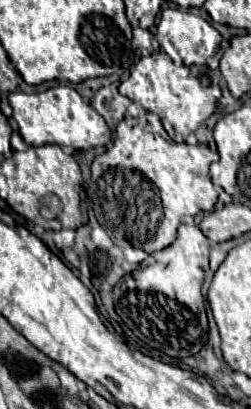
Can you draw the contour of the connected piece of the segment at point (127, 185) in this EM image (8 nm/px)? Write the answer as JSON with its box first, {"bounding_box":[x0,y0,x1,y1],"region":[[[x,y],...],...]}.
{"bounding_box":[86,113,218,253],"region":[[[144,113],[140,117],[124,117],[116,127],[116,139],[112,147],[94,157],[92,179],[86,187],[90,205],[98,223],[108,231],[108,235],[122,235],[132,247],[140,247],[146,253],[160,251],[174,243],[176,229],[184,215],[196,215],[198,211],[212,211],[216,205],[216,189],[210,181],[208,167],[218,155],[208,149],[208,145],[186,145],[168,139],[160,117],[156,113]]]}

